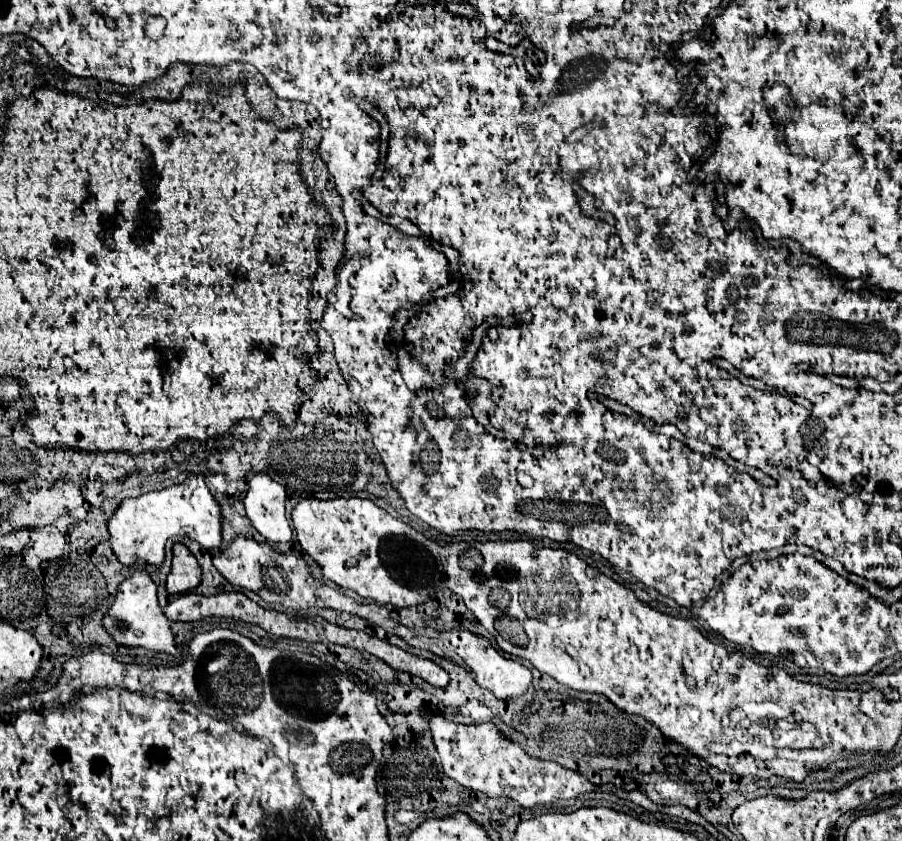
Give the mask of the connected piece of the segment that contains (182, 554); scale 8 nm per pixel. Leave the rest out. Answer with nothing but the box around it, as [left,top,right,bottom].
[166,544,202,594]

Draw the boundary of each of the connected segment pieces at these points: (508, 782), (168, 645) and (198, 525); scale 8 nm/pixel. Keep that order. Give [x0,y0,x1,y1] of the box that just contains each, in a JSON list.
[[430,714,598,808],[102,568,176,654],[108,474,222,566]]

